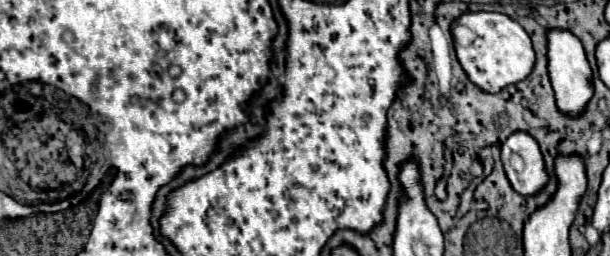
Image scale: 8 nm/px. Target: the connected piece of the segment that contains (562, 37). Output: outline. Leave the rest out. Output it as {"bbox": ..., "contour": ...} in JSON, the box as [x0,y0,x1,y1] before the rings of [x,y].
{"bbox":[546,28,594,116],"contour":[[[552,28],[546,32],[548,38],[548,76],[556,94],[556,104],[562,112],[576,116],[584,110],[584,106],[588,104],[588,100],[592,98],[594,90],[592,90],[592,70],[590,64],[586,60],[584,54],[584,46],[580,42],[580,38],[576,34],[572,34],[570,30],[560,30],[560,28]]]}

